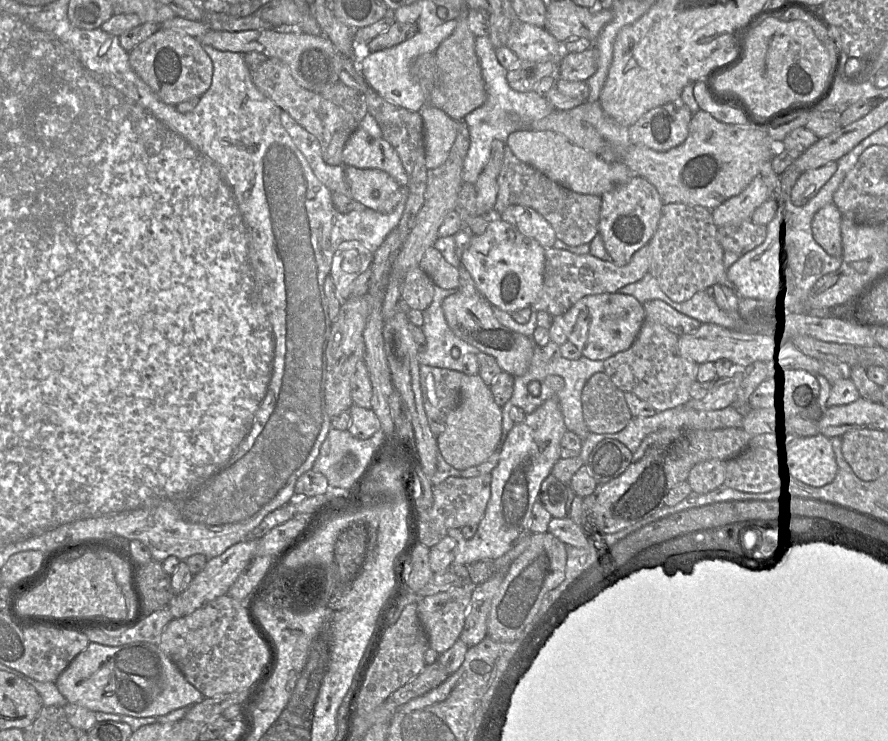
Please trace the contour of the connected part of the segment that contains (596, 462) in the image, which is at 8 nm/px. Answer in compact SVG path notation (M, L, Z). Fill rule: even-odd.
M604 439L596 444L585 464L599 483L606 483L622 474L630 465L633 453L616 439Z

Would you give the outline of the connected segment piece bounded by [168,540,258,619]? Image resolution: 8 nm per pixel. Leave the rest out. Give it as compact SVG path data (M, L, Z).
M258 540L241 541L229 547L222 554L209 559L205 567L198 574L194 575L187 589L178 595L174 595L169 602L168 606L172 619L187 616L207 602L227 594L250 560L256 556L257 545Z

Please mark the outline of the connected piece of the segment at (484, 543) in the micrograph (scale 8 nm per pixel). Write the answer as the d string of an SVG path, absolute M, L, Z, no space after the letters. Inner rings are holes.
M556 398L546 400L523 421L508 432L500 449L497 466L491 471L490 497L483 518L474 536L464 538L460 528L448 529L447 535L456 541L453 563L469 564L482 559L494 560L517 545L529 530L532 507L537 501L543 480L560 456L560 442L567 431Z

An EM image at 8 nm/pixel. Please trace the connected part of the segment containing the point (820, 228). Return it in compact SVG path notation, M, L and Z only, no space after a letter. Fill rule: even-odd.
M832 203L821 209L813 223L813 231L818 244L832 257L841 257L843 216Z

